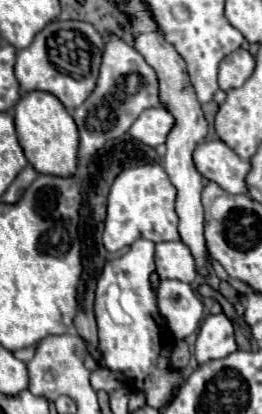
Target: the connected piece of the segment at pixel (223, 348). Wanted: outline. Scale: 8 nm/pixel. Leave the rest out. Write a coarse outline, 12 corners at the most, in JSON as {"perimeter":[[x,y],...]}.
{"perimeter":[[225,314],[203,320],[195,358],[205,364],[238,349]]}

